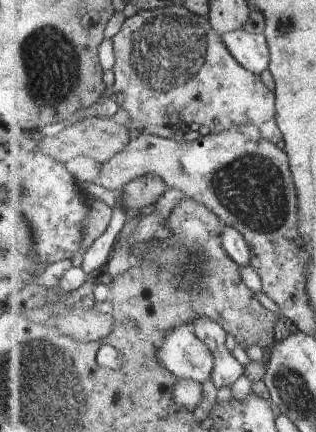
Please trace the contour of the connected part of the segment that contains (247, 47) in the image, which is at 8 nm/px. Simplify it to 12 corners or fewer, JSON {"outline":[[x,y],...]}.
{"outline":[[245,28],[223,40],[233,56],[257,76],[269,69],[265,34]]}

